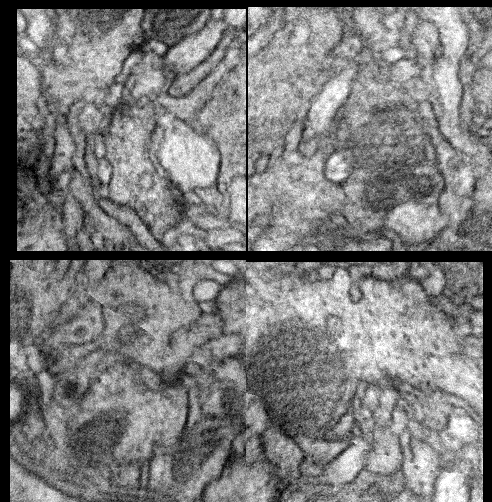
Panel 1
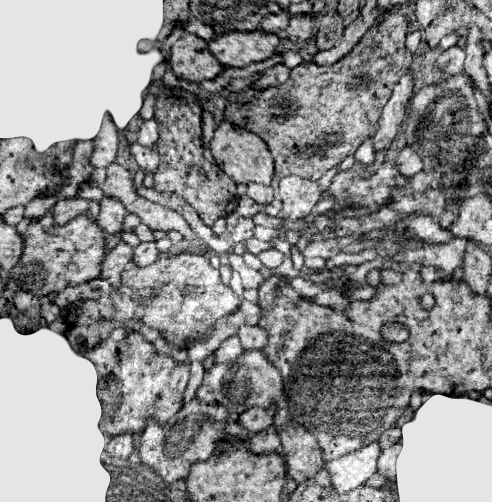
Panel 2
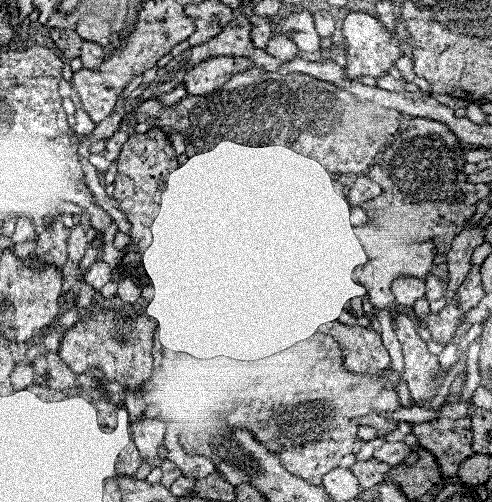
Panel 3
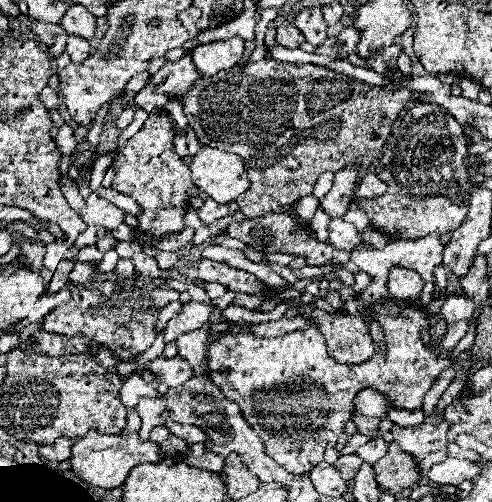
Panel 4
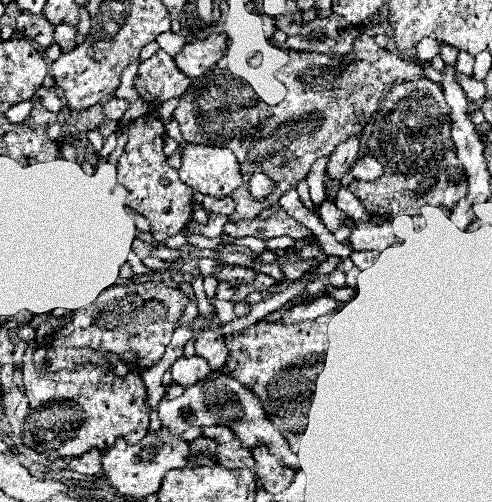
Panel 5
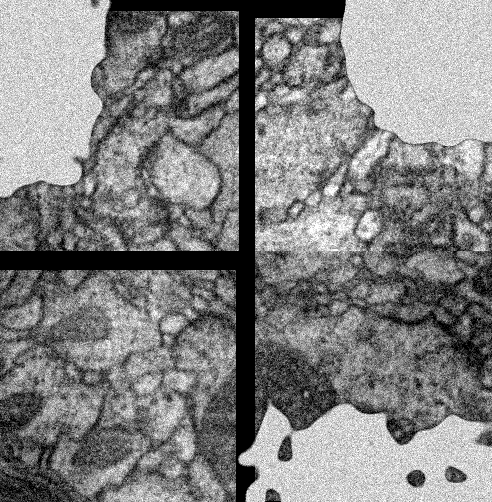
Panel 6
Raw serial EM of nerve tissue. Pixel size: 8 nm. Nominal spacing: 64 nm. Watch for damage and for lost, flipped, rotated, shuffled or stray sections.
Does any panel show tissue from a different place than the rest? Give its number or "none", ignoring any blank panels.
none

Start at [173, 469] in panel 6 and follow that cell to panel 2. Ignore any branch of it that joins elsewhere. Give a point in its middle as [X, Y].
[263, 443]

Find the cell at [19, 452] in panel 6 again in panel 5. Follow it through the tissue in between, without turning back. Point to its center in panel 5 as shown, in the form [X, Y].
[90, 463]

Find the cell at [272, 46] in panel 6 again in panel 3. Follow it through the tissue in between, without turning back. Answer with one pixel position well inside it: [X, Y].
[279, 46]

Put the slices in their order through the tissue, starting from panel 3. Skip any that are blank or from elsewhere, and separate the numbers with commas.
3, 4, 5, 2, 1, 6

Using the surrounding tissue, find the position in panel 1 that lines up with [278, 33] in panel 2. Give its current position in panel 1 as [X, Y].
[219, 26]

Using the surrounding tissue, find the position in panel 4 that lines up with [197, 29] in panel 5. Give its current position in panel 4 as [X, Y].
[221, 27]

